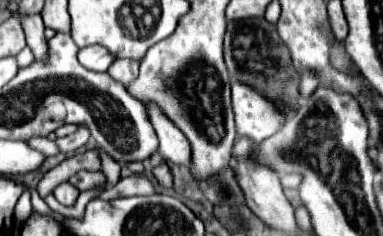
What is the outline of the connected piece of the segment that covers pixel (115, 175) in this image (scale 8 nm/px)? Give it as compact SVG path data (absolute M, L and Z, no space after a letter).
M95 148L97 152L99 152L99 158L101 158L101 162L103 162L103 170L105 170L105 176L107 176L107 180L111 180L111 184L117 184L117 180L119 180L119 164L109 156L109 154L105 154L103 150L99 150L99 148Z

